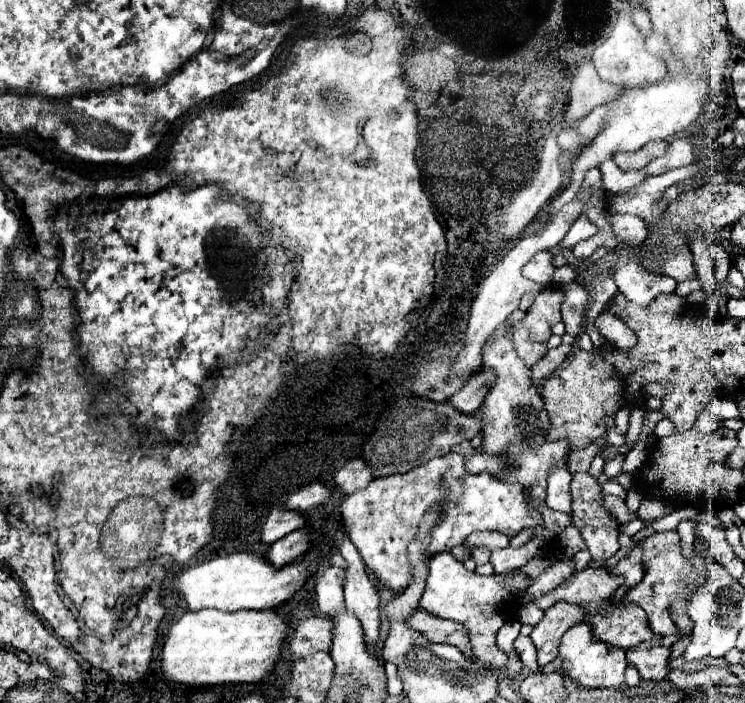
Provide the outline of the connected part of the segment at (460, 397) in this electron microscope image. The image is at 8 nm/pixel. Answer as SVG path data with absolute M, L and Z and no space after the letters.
M478 371L466 381L466 385L458 393L450 397L450 403L458 411L472 415L484 403L484 395L488 393L488 387L492 387L492 371Z

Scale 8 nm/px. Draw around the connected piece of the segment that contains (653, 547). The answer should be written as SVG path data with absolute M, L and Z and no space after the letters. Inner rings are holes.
M664 531L664 533L652 533L650 537L646 537L642 541L642 549L644 549L644 559L648 559L648 575L644 575L644 581L636 587L632 587L632 591L628 591L626 601L638 603L646 613L648 613L648 621L654 633L658 635L678 635L680 629L676 627L676 623L670 617L670 607L674 601L680 601L686 597L688 587L686 579L698 579L700 577L700 567L696 567L694 563L708 563L708 551L700 551L696 549L696 545L692 545L692 559L686 559L682 555L680 549L680 537L676 531Z

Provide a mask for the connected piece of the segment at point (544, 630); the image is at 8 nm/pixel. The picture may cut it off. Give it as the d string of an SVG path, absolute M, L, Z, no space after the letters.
M556 603L546 609L544 619L534 627L532 641L538 649L538 665L544 667L558 655L560 637L578 621L584 619L584 607L574 603Z

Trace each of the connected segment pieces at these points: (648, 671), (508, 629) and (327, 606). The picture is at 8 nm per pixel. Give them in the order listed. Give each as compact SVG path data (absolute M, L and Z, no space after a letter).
M652 647L652 649L630 649L626 653L630 665L636 665L642 679L666 679L670 665L670 647Z
M518 620L505 623L498 631L496 643L505 653L514 653L513 643L520 634L522 624Z
M324 567L320 573L316 573L316 595L318 595L318 607L320 611L328 615L336 615L336 611L344 611L344 569L340 567Z

